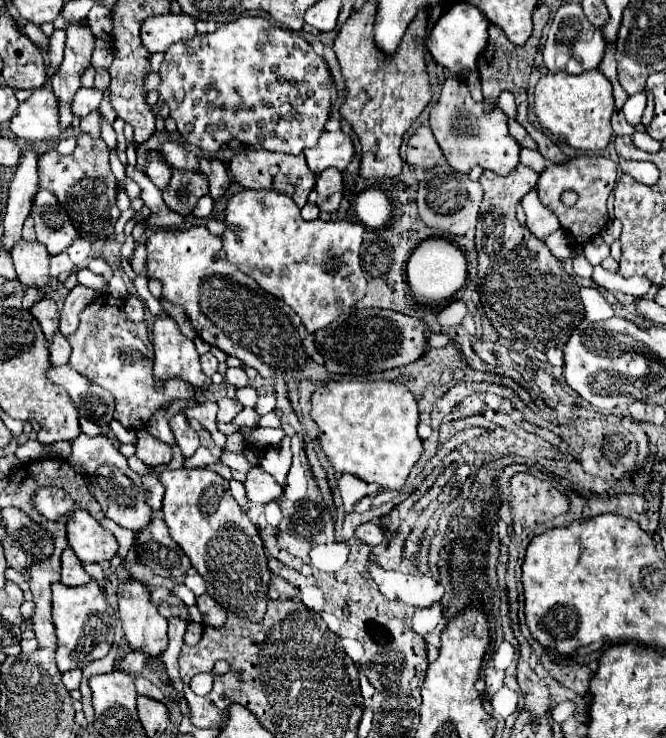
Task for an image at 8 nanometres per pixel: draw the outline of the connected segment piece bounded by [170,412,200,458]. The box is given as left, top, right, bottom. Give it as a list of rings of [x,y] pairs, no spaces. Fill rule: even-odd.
[[[178,412],[178,414],[170,420],[170,428],[172,428],[172,432],[174,432],[176,444],[180,446],[184,458],[194,456],[194,452],[196,452],[198,446],[200,446],[200,440],[198,440],[196,430],[188,424],[188,420],[186,420],[186,416],[184,416],[182,412]]]

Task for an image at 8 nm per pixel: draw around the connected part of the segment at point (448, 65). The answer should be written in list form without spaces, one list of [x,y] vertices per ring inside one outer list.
[[[458,2],[450,10],[446,10],[442,14],[442,18],[436,22],[436,26],[432,28],[432,32],[426,40],[426,46],[436,64],[450,70],[452,76],[462,76],[464,72],[476,70],[478,56],[482,54],[482,50],[488,44],[488,26],[490,26],[488,18],[476,6],[472,6],[468,2]]]

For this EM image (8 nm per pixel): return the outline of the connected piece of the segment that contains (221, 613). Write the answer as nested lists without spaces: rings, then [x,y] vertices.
[[[202,594],[200,598],[196,598],[196,606],[202,614],[202,622],[212,626],[212,628],[220,628],[226,622],[226,610],[222,606],[216,604],[216,600],[212,600],[208,594]]]

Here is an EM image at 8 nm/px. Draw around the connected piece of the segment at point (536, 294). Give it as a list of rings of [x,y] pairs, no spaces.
[[[518,164],[508,176],[496,176],[494,172],[484,170],[480,176],[480,184],[484,188],[484,200],[480,206],[480,218],[476,226],[476,252],[478,252],[478,294],[484,306],[484,312],[492,326],[498,330],[502,338],[512,342],[522,342],[536,350],[564,348],[564,342],[572,336],[572,330],[584,320],[584,306],[578,294],[578,284],[562,270],[560,262],[552,256],[542,240],[538,240],[528,228],[520,226],[516,218],[516,204],[524,194],[528,194],[538,182],[538,174]]]

